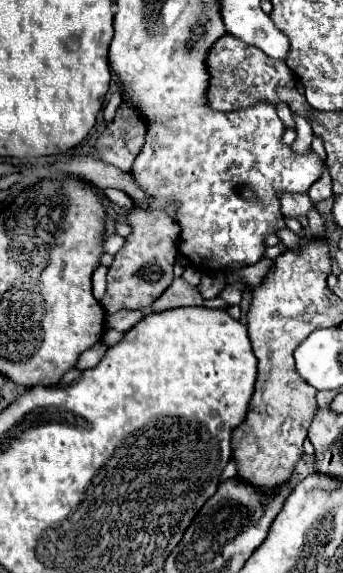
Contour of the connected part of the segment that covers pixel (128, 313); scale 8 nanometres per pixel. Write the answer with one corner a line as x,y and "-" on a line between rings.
119,310
117,314
107,316
107,326
115,328
119,332
127,332
131,330
139,320
143,318
141,310

